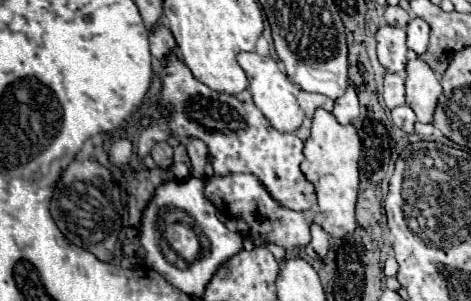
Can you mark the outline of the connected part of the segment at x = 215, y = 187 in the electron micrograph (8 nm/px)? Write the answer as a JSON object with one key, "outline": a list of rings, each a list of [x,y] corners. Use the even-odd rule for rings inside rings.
{"outline":[[[240,174],[240,176],[212,176],[206,180],[206,196],[220,208],[224,214],[240,216],[250,224],[250,236],[256,240],[256,246],[266,244],[278,244],[284,248],[296,248],[306,246],[310,242],[310,224],[314,222],[314,212],[292,212],[288,208],[280,208],[268,192],[264,192],[264,186],[256,180],[252,174]]]}

